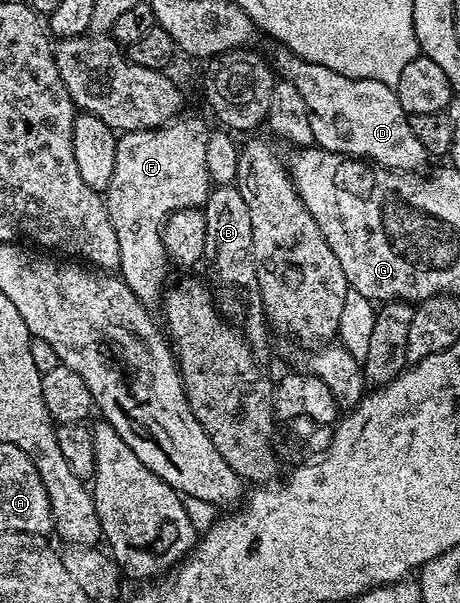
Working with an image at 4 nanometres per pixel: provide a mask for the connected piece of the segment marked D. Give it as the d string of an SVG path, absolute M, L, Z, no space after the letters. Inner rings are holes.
M277 46L276 52L270 55L270 62L275 74L280 79L290 81L302 101L306 101L306 113L310 113L310 129L314 133L314 144L323 151L333 151L339 155L346 155L349 159L362 159L371 161L377 167L387 167L389 171L407 171L416 173L421 170L424 162L430 159L427 151L422 149L418 137L408 124L408 116L402 109L393 88L382 85L382 81L369 79L347 79L342 73L334 73L334 69L326 69L326 65L314 65L298 57L290 49Z

